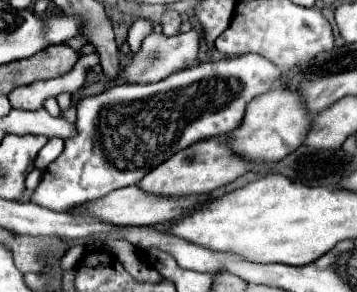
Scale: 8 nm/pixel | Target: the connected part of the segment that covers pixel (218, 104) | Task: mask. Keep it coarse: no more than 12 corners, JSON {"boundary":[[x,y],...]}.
{"boundary":[[260,55],[78,101],[32,203],[70,211],[236,129]]}

